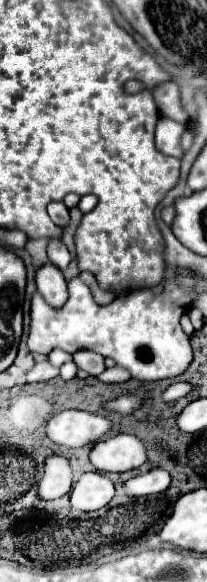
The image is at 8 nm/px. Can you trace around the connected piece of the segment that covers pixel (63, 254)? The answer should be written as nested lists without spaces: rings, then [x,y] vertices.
[[[49,239],[47,255],[49,255],[49,261],[53,261],[53,265],[57,265],[57,261],[71,261],[71,255],[61,239]]]

